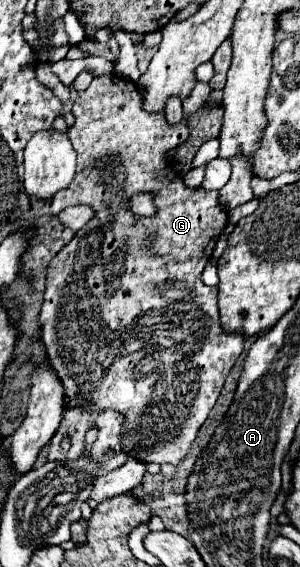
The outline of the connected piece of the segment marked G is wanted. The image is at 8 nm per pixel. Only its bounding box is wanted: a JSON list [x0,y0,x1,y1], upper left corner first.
[39,75,245,465]

